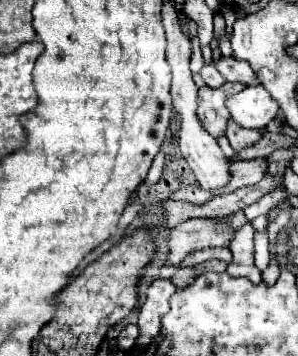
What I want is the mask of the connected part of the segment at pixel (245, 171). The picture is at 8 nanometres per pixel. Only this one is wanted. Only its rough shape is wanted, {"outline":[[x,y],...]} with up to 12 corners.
{"outline":[[266,159],[230,163],[230,183],[218,193],[256,185],[266,175]]}

